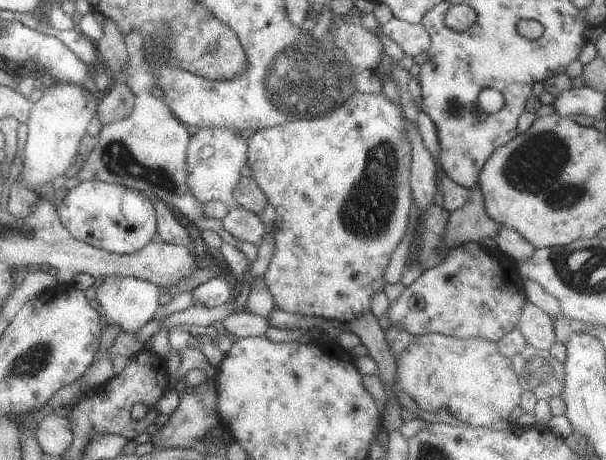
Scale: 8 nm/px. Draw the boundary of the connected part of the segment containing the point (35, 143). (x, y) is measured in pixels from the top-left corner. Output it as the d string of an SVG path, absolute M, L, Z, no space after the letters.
M46 80L46 87L42 97L38 101L33 102L33 107L29 112L26 124L28 127L27 140L25 143L25 151L23 151L23 169L21 169L19 179L34 192L39 193L39 187L45 183L52 182L60 175L65 175L67 169L74 163L79 142L84 137L89 121L96 114L98 99L87 88L69 82L59 82L54 80Z

